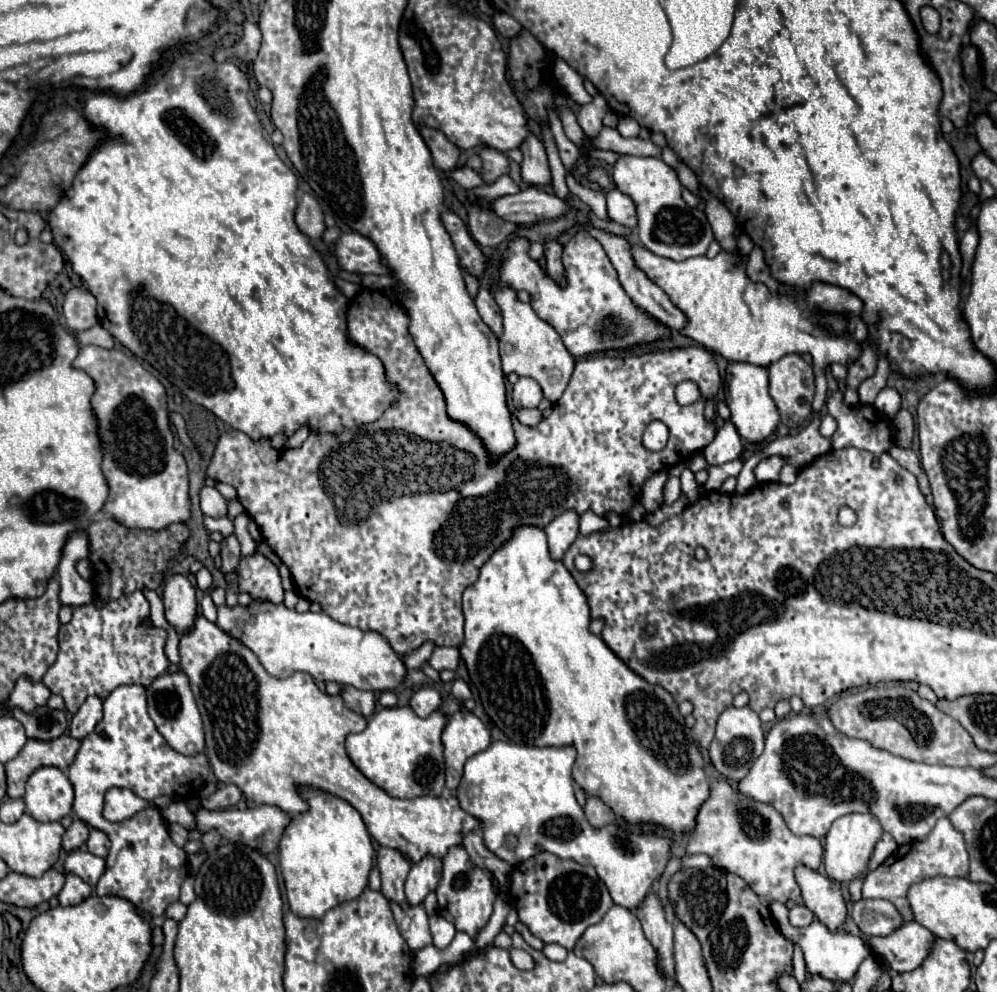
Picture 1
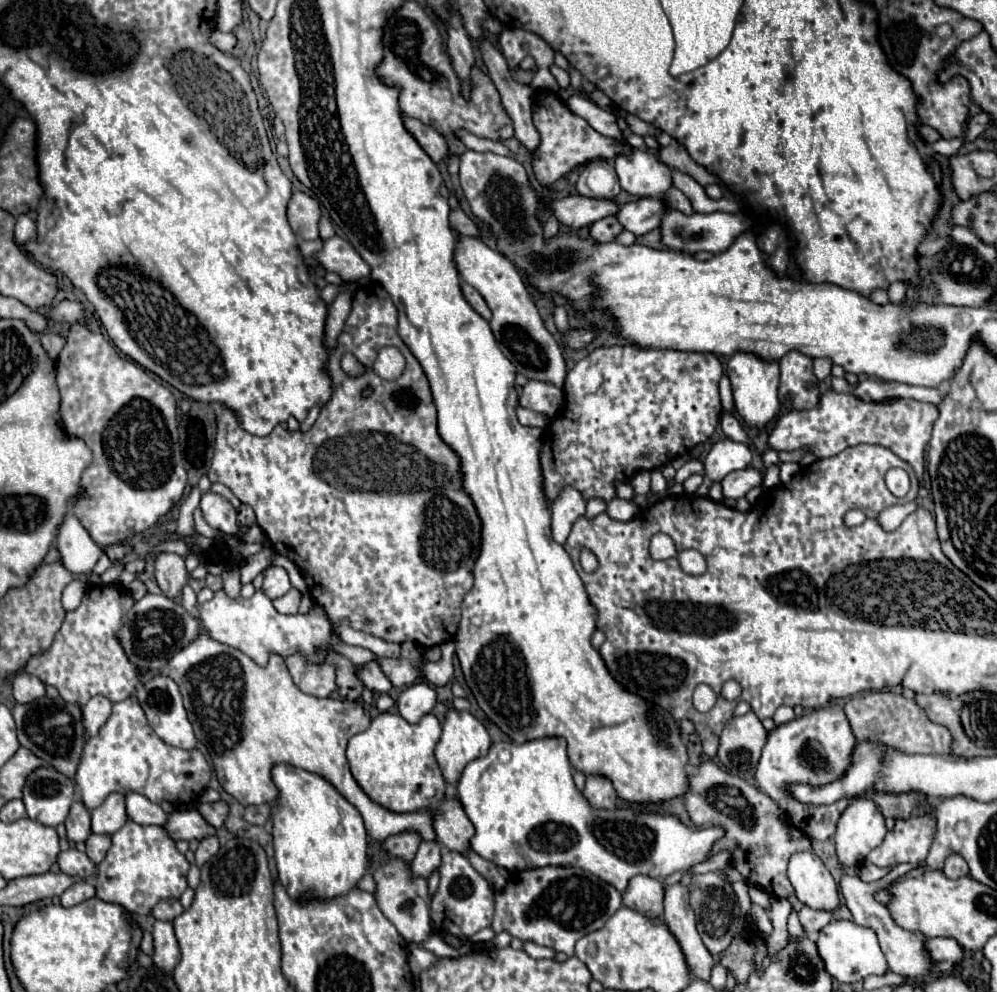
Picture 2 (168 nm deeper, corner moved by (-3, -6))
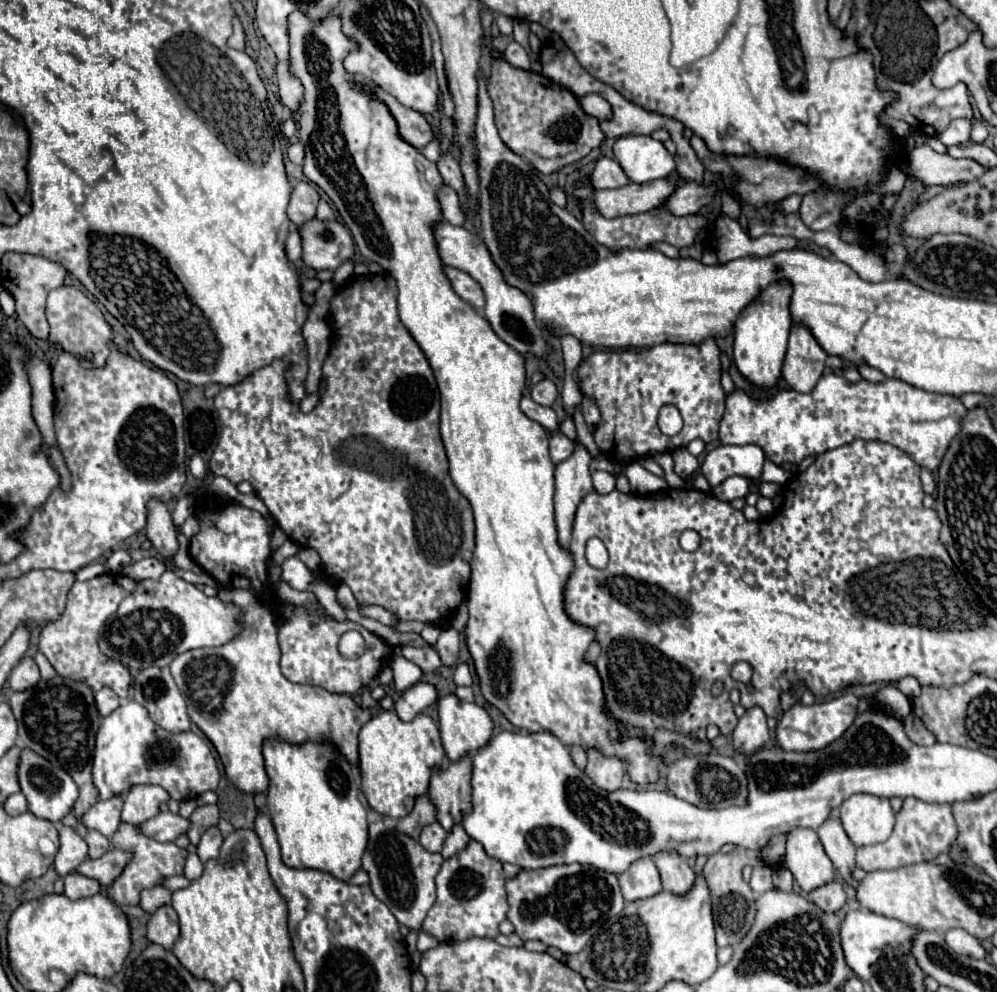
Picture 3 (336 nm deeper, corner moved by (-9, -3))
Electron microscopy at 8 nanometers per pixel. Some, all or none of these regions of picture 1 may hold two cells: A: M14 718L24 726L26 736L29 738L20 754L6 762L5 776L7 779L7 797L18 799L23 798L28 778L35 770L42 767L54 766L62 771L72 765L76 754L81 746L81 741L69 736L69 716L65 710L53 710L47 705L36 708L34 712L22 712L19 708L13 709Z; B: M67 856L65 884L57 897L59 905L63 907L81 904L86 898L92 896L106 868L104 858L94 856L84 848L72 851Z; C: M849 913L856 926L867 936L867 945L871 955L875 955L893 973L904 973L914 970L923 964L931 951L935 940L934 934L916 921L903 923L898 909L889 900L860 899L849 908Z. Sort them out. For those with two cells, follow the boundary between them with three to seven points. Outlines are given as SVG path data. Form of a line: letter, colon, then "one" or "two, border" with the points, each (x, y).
A: two, border (66, 733), (46, 740), (29, 739)
B: two, border (65, 872), (69, 871), (72, 874), (78, 875), (93, 890)
C: two, border (902, 923), (885, 935), (873, 935), (868, 938)

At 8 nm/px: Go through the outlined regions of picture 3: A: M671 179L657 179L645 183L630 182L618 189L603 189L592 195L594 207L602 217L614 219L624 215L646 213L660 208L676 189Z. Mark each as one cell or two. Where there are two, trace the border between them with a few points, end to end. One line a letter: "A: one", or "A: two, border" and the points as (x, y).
A: one

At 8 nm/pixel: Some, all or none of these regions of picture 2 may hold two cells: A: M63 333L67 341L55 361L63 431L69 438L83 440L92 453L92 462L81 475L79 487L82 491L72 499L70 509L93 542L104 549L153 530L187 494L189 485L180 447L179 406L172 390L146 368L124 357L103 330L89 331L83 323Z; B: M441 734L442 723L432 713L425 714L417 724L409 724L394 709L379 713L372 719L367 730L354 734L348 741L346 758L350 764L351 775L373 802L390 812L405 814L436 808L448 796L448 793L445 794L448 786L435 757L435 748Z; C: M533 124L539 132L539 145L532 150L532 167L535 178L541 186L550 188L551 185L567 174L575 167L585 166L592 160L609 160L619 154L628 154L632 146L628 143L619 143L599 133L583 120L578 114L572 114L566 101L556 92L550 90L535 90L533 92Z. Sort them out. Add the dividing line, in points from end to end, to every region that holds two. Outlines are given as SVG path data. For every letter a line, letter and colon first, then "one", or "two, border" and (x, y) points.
A: one
B: one
C: one

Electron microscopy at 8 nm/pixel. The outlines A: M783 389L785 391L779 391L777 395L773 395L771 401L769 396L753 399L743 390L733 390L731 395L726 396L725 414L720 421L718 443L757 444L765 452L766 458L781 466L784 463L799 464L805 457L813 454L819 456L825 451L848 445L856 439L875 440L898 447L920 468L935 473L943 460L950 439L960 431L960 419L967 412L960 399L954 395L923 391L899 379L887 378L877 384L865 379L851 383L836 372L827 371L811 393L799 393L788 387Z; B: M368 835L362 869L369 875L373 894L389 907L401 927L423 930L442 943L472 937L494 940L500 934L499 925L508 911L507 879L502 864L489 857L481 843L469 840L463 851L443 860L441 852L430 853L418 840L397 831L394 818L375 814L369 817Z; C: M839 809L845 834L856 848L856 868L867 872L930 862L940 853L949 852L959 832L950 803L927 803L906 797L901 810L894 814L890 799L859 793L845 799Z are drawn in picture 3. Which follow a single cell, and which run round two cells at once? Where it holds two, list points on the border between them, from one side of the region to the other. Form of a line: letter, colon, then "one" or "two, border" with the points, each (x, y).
A: one
B: two, border (443, 860), (434, 879), (435, 900), (426, 913), (422, 929)
C: two, border (896, 814), (893, 828), (887, 838), (881, 842), (866, 844), (856, 848)

